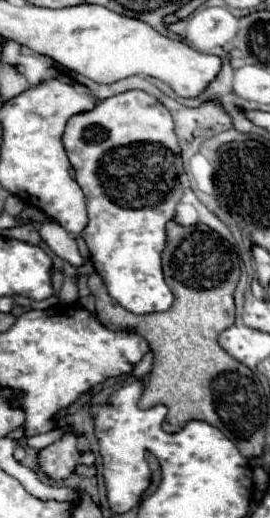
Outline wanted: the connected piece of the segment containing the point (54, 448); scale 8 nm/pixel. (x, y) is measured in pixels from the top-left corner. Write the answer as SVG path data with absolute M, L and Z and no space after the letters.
M75 435L61 437L57 443L37 453L39 473L53 481L67 479L77 465L93 465L93 463L95 463L95 455L91 451L79 453Z

